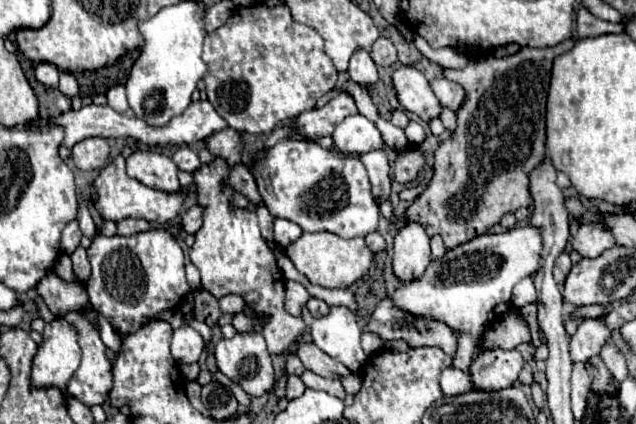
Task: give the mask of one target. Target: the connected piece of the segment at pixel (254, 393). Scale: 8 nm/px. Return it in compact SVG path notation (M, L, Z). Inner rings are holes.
M242 333L234 335L232 339L220 339L216 345L216 365L218 369L236 381L250 397L260 397L268 393L274 385L274 369L272 369L272 357L266 349L266 341L262 341L260 333Z

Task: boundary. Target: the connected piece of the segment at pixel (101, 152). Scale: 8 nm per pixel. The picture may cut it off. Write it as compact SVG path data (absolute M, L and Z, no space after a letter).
M90 137L90 139L80 141L80 143L74 145L72 159L74 159L78 169L92 171L92 169L100 169L106 163L108 153L110 153L110 147L108 147L106 139Z

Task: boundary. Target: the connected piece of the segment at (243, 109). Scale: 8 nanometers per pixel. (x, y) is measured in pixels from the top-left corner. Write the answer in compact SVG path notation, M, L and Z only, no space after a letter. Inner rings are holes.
M252 5L252 7L240 7L236 9L230 19L220 25L216 31L210 33L210 37L206 39L206 45L204 45L204 55L202 59L208 63L208 69L210 73L206 75L204 83L206 83L206 95L208 95L208 101L212 103L212 107L216 109L218 115L222 115L228 125L240 133L270 133L272 129L276 129L278 125L284 125L284 123L292 123L300 113L304 111L312 111L316 101L326 93L330 91L334 85L336 85L336 77L338 77L338 71L332 63L332 59L324 53L324 39L320 37L320 33L308 25L302 25L302 23L296 23L292 17L290 17L290 11L284 7L284 5L276 5L276 7L264 7L264 5Z

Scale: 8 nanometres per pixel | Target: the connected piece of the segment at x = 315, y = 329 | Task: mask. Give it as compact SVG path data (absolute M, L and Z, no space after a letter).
M332 307L326 317L312 319L310 327L314 343L336 361L342 361L348 369L362 369L368 361L360 347L362 331L350 309Z

